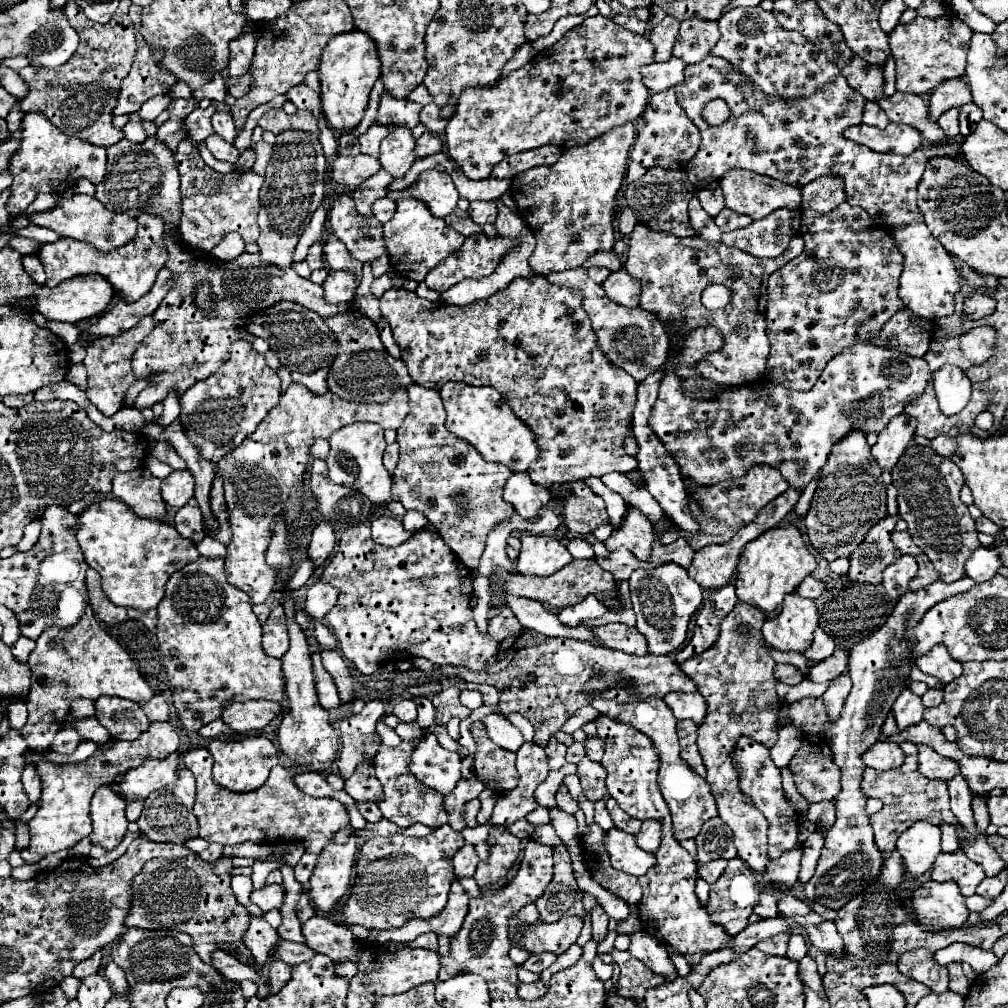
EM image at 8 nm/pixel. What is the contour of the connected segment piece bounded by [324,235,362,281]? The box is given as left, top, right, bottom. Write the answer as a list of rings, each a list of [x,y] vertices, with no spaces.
[[[328,237],[326,245],[324,245],[324,255],[326,261],[330,265],[330,269],[334,271],[348,271],[352,275],[356,275],[356,279],[362,279],[362,263],[354,257],[350,257],[350,253],[344,249],[342,241],[336,241],[336,237]]]

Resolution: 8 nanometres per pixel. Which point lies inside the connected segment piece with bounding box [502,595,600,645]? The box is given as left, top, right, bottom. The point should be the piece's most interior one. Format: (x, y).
(530, 613)

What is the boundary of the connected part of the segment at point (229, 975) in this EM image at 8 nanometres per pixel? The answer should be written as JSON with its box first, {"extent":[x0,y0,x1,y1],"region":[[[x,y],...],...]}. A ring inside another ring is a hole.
{"extent":[212,951,270,999],"region":[[[216,951],[216,955],[212,955],[212,965],[226,979],[238,982],[241,979],[254,981],[258,985],[258,993],[256,993],[258,999],[266,999],[270,995],[270,981],[264,977],[262,971],[256,971],[252,965],[244,965],[236,957],[232,957],[232,955],[224,953],[224,951]]]}

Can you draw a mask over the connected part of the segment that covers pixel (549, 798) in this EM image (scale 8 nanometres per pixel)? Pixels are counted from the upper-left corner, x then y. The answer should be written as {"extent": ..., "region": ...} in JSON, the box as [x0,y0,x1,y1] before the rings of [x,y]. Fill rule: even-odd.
{"extent":[534,763,576,807],"region":[[[566,763],[560,771],[550,771],[550,773],[548,773],[546,781],[534,791],[534,797],[536,797],[538,805],[542,805],[542,807],[552,807],[552,805],[556,805],[554,793],[558,791],[558,785],[562,783],[562,777],[568,775],[568,773],[576,773],[576,765]]]}

